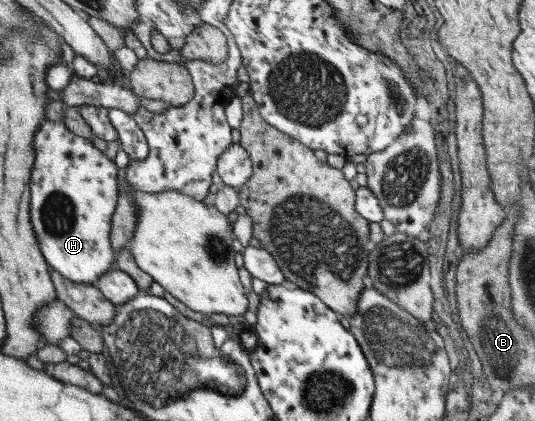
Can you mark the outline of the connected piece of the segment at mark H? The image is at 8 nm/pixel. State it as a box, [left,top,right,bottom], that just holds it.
[29,122,118,286]

